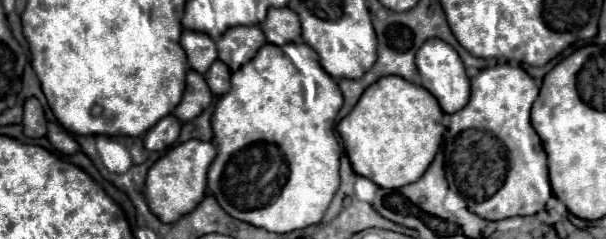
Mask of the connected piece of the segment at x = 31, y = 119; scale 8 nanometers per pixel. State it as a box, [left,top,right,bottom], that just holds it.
[24,98,46,138]

